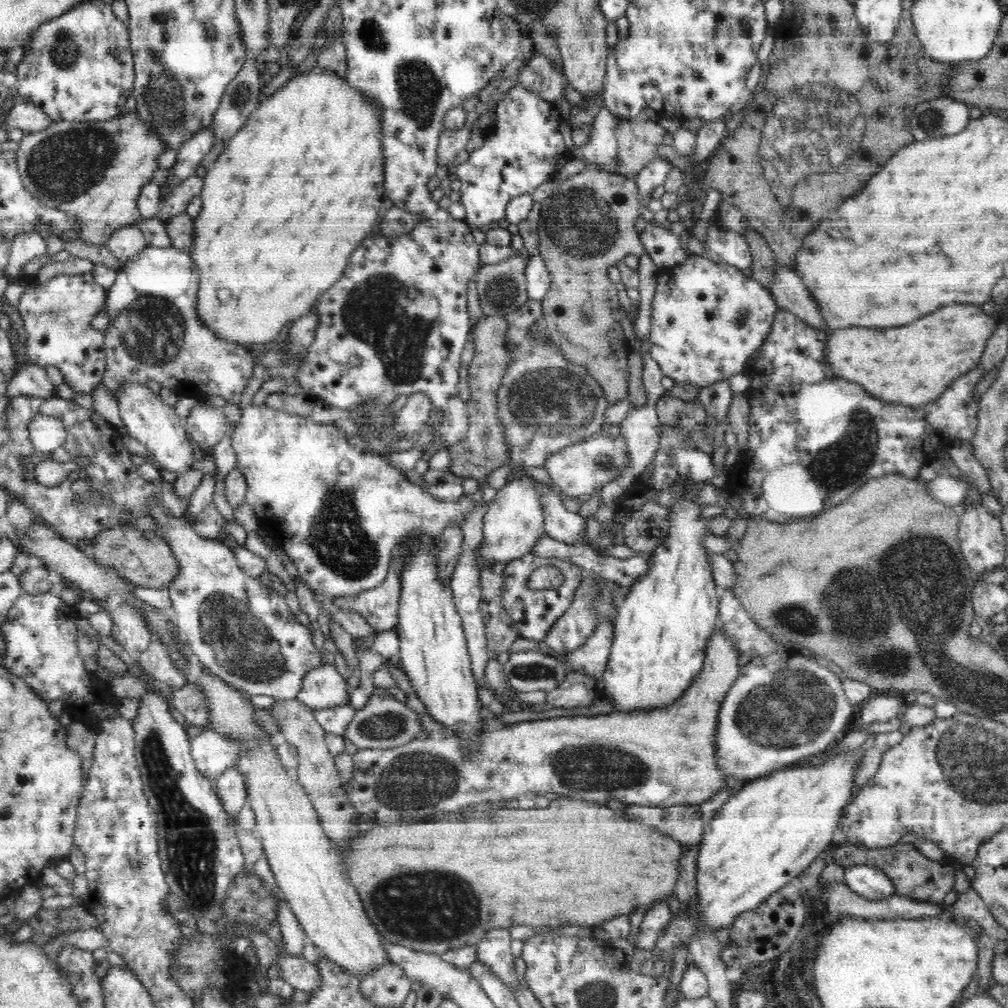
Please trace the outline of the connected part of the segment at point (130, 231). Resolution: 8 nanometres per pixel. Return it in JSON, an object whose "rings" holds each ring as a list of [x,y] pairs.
{"rings":[[[138,225],[117,228],[106,243],[106,248],[122,262],[136,256],[146,247],[146,237]]]}

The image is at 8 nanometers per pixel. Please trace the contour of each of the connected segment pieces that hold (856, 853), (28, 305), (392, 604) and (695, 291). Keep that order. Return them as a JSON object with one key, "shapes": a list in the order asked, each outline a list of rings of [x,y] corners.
{"shapes":[[[[843,841],[840,846],[833,850],[833,855],[829,860],[838,866],[850,867],[854,865],[870,865],[885,872],[892,883],[894,883],[895,894],[907,899],[920,900],[924,903],[939,903],[943,905],[943,900],[948,892],[952,892],[956,884],[956,870],[952,862],[945,860],[936,861],[922,855],[914,843],[902,843],[898,841],[889,847],[866,848],[856,847],[852,843]]],[[[91,272],[77,275],[60,273],[43,283],[38,281],[38,275],[30,280],[23,281],[20,277],[18,280],[22,285],[28,286],[18,304],[18,311],[24,322],[25,350],[28,358],[41,367],[50,366],[50,364],[57,366],[63,374],[63,382],[78,394],[94,392],[92,388],[96,388],[104,378],[107,356],[104,348],[104,332],[96,330],[92,326],[92,320],[99,313],[104,313],[107,289],[94,281]]],[[[414,546],[400,548],[390,562],[384,583],[377,588],[352,596],[334,596],[339,606],[355,610],[366,618],[374,632],[394,630],[398,624],[398,605],[402,591],[402,572],[405,564],[416,554]]],[[[689,254],[680,266],[676,265],[670,267],[670,272],[660,274],[656,282],[658,282],[658,288],[684,288],[684,290],[658,290],[658,294],[654,296],[652,302],[654,303],[654,308],[652,308],[652,330],[650,330],[648,336],[650,341],[650,353],[652,353],[654,361],[658,363],[658,366],[666,376],[674,378],[678,384],[680,384],[680,382],[688,382],[688,384],[700,386],[701,390],[701,388],[718,382],[719,380],[729,379],[730,376],[734,374],[748,370],[748,360],[760,350],[761,346],[768,338],[769,332],[772,331],[773,328],[774,319],[777,318],[780,309],[770,290],[760,284],[757,280],[754,280],[752,276],[744,276],[742,271],[734,265],[730,266],[730,264],[725,261],[722,261],[721,263],[713,262],[710,254],[703,257],[700,257],[699,255],[691,255],[690,257]]]]}

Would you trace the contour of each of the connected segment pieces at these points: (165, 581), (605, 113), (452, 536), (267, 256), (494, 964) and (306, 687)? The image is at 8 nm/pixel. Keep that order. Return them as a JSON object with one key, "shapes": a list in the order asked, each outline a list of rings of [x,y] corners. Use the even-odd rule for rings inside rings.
{"shapes":[[[[114,526],[110,530],[100,531],[90,543],[96,560],[114,571],[134,586],[148,589],[162,589],[169,587],[178,576],[180,564],[170,549],[170,544],[164,541],[154,531],[134,530],[129,526]]],[[[600,108],[591,124],[588,142],[574,147],[575,158],[586,160],[588,167],[614,171],[617,154],[616,129],[616,117],[606,108]]],[[[458,526],[447,527],[438,538],[438,568],[440,579],[450,584],[454,566],[458,562],[464,542],[464,534]]],[[[320,66],[304,72],[302,76],[293,77],[272,96],[263,97],[262,102],[256,108],[256,114],[248,117],[246,124],[234,134],[221,150],[218,150],[216,162],[209,166],[201,188],[203,200],[202,210],[194,218],[194,240],[191,241],[188,255],[196,267],[199,268],[200,290],[196,294],[198,302],[196,310],[199,318],[208,324],[208,330],[214,331],[215,338],[220,342],[236,342],[243,346],[250,344],[266,344],[276,338],[276,334],[286,326],[288,322],[296,322],[302,316],[308,314],[317,305],[317,298],[328,290],[344,274],[348,266],[353,250],[362,244],[368,235],[377,227],[382,216],[385,204],[385,159],[382,151],[382,115],[381,108],[366,94],[356,92],[355,88],[341,78],[338,74],[325,70]],[[218,290],[230,290],[232,298],[230,302],[218,300]]],[[[493,928],[488,931],[476,944],[477,960],[489,966],[491,972],[498,975],[514,993],[520,988],[522,981],[514,969],[514,955],[510,946],[512,936],[509,928]]],[[[326,664],[304,676],[296,699],[313,710],[344,706],[350,703],[348,688],[349,684],[336,667]]]]}

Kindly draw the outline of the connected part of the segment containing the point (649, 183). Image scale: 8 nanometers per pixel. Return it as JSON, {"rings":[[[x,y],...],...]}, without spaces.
{"rings":[[[656,156],[650,164],[642,168],[637,174],[636,187],[638,187],[638,216],[646,221],[654,218],[654,213],[648,208],[649,196],[660,184],[664,184],[673,166],[664,158]]]}

